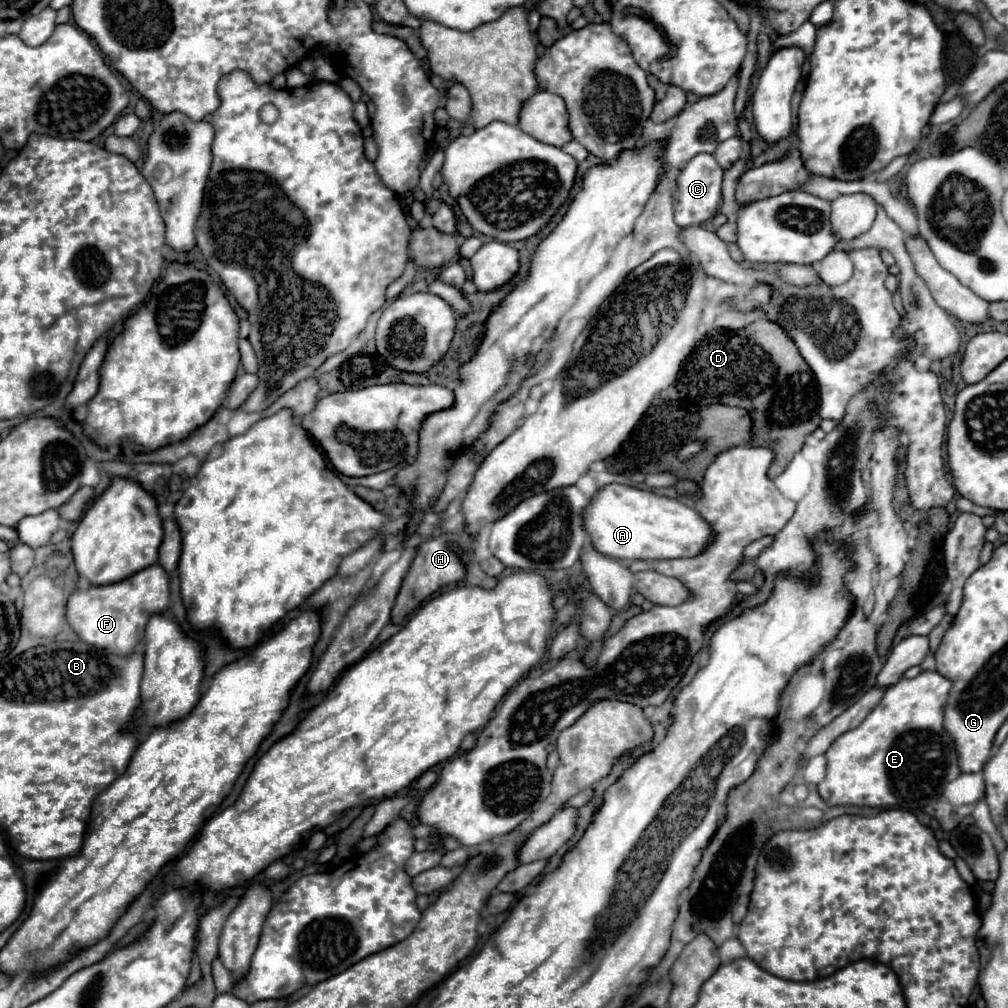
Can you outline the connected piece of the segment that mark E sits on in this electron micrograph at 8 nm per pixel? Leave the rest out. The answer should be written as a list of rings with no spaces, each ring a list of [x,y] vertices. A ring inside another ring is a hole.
[[[921,671],[913,679],[901,679],[889,687],[879,705],[857,725],[843,733],[827,749],[827,775],[817,785],[819,797],[831,805],[859,805],[859,807],[899,807],[907,811],[921,811],[925,805],[941,797],[943,787],[953,781],[961,771],[957,767],[957,755],[953,741],[943,729],[943,709],[949,695],[949,679],[937,671]]]

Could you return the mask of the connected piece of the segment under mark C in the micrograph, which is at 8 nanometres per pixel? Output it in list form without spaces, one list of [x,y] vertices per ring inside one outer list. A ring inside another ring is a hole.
[[[699,153],[697,157],[685,163],[685,167],[681,169],[675,181],[675,191],[673,191],[673,211],[675,211],[675,223],[679,223],[679,227],[699,225],[717,215],[717,209],[721,205],[723,173],[725,171],[717,165],[715,157],[709,153]]]

